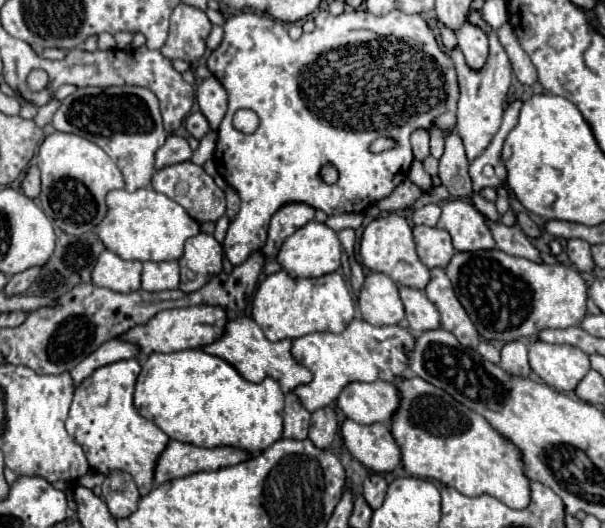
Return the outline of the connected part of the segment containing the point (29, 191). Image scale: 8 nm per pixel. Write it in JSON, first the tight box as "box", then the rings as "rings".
{"box":[22,166,40,200],"rings":[[[30,166],[24,182],[22,182],[22,192],[30,196],[32,200],[40,196],[40,170],[36,166]]]}

